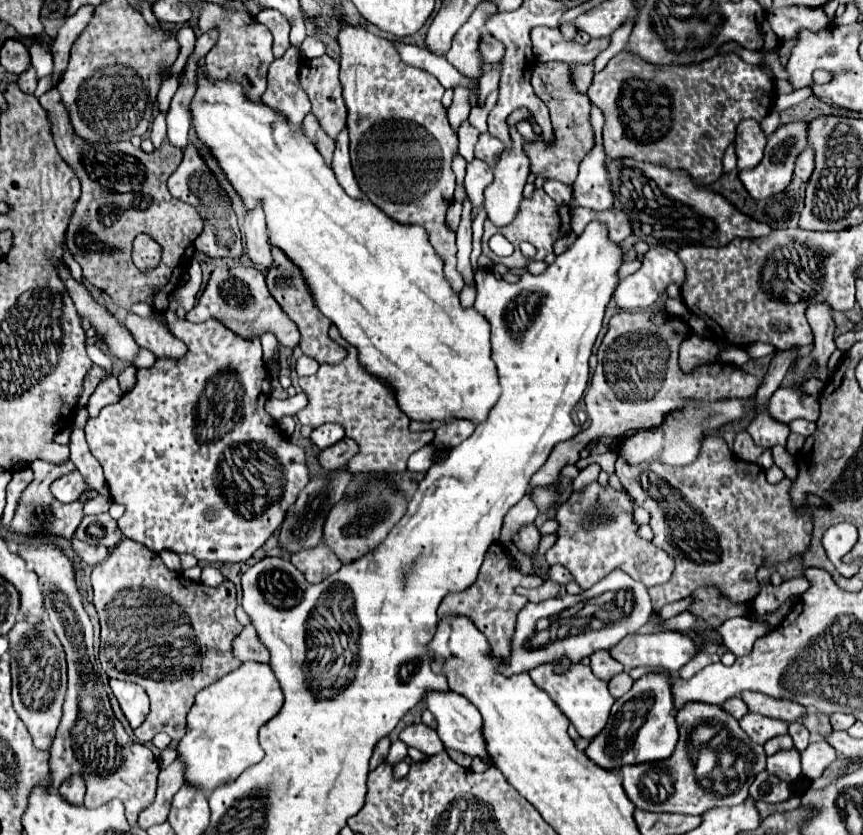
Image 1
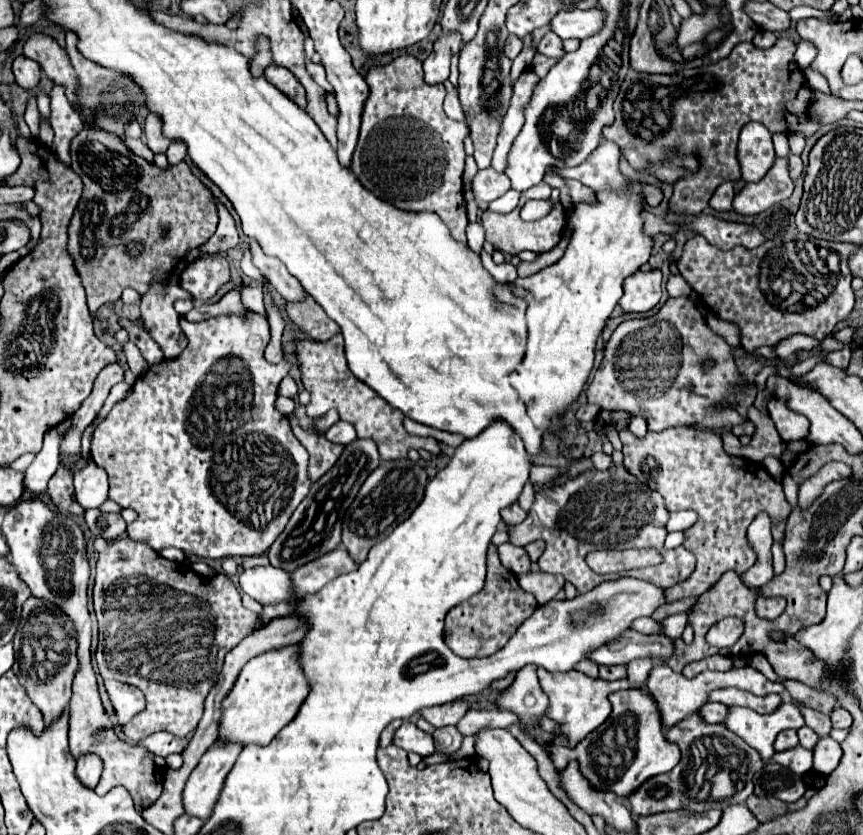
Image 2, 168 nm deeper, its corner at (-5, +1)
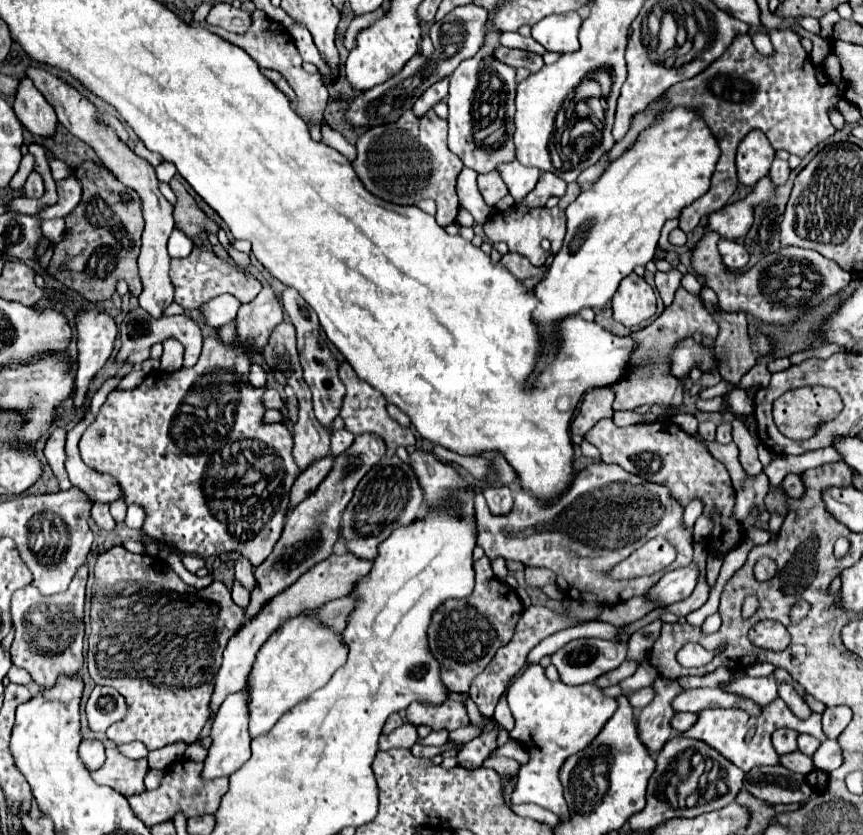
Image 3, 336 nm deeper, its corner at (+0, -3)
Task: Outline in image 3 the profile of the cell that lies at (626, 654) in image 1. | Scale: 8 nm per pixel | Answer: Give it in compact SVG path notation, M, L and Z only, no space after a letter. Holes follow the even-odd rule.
M583 638L565 644L551 654L551 664L567 686L595 682L601 674L615 670L627 658L627 646L613 640Z

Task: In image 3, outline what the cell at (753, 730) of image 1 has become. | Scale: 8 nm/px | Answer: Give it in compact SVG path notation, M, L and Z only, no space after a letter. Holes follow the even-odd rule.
M775 698L775 702L761 706L759 716L751 716L743 708L707 708L707 710L701 710L695 726L691 726L691 730L683 732L683 736L707 742L711 748L719 750L719 754L723 754L723 758L727 758L729 762L739 766L743 772L749 772L753 766L775 766L775 764L779 764L779 754L775 752L775 748L771 744L771 734L783 726L797 730L799 733L813 734L821 742L825 740L819 714L813 712L807 720L801 720L789 710L789 706L781 698Z

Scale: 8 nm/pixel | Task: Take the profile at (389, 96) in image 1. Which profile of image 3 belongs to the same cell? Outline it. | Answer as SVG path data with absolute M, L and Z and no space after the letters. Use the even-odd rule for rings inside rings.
M407 110L397 122L367 130L357 140L357 160L353 168L371 194L403 206L433 198L437 202L437 224L445 226L455 222L459 210L455 184L463 164L447 148L447 120L441 120L433 110L421 120Z

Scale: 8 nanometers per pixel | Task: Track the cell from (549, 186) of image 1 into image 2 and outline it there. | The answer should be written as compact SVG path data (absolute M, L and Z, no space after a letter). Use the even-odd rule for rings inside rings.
M554 188L552 190L552 196L548 200L528 200L522 206L522 220L540 220L556 204L560 204L560 192Z

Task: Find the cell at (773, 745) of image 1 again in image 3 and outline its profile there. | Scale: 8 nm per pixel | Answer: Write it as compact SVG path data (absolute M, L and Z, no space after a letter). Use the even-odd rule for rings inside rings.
M779 728L775 734L773 734L773 746L777 750L777 754L789 754L789 752L795 752L797 750L797 736L799 732L797 730L791 730L791 728Z

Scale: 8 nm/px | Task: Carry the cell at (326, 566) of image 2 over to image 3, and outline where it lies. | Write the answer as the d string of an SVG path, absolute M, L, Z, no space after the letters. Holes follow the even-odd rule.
M331 554L327 560L319 562L317 566L313 566L311 570L307 570L293 586L289 586L287 590L283 590L281 594L277 594L275 598L271 598L263 610L259 612L259 616L255 620L251 620L249 624L245 624L227 644L225 652L223 652L223 664L219 668L217 680L215 680L215 690L211 696L211 712L213 716L217 714L221 702L225 700L225 696L241 690L247 682L247 670L251 670L251 666L255 664L255 654L259 652L259 648L263 646L263 642L273 634L273 630L279 628L281 622L285 622L291 616L301 614L303 610L313 610L323 606L329 600L335 598L343 598L347 594L353 592L355 582L359 582L359 578L365 578L371 570L371 560L363 560L363 558L355 558L355 554Z

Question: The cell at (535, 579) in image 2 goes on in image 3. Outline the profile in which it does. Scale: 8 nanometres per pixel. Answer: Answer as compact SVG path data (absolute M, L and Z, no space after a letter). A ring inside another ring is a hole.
M525 566L525 580L529 586L533 588L541 588L549 582L555 582L555 574L547 568L533 568L533 566Z

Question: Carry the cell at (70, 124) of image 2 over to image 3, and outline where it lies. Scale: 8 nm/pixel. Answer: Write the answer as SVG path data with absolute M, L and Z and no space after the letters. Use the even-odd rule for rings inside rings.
M69 176L65 180L57 182L58 202L55 206L49 206L45 210L39 212L41 220L49 220L49 218L65 218L81 200L81 184Z

